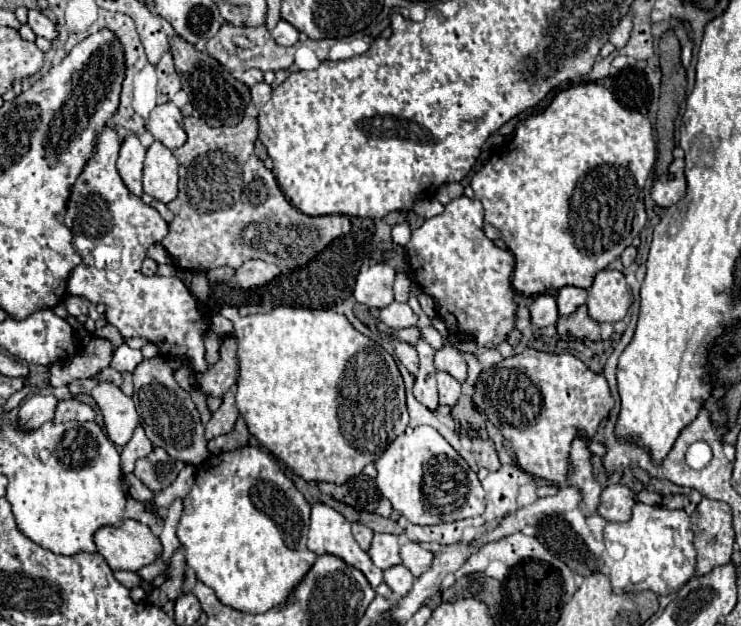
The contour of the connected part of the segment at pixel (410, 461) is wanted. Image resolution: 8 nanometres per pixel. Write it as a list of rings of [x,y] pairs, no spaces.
[[[429,425],[421,427],[407,427],[403,435],[399,435],[387,451],[379,457],[375,463],[377,467],[377,487],[393,503],[393,509],[399,511],[403,517],[407,517],[415,525],[439,525],[439,523],[451,523],[467,517],[477,517],[485,511],[485,491],[477,479],[477,475],[471,471],[471,467],[465,463],[465,459]]]

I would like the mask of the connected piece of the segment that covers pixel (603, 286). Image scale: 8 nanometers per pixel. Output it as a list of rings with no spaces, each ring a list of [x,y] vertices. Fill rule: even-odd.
[[[603,269],[597,273],[587,299],[589,317],[597,323],[615,323],[629,311],[631,295],[629,285],[621,271]]]

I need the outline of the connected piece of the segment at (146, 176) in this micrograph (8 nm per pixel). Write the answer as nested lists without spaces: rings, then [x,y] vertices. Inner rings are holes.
[[[159,141],[147,149],[143,169],[143,191],[157,201],[169,203],[177,197],[177,175],[179,163],[173,153]]]

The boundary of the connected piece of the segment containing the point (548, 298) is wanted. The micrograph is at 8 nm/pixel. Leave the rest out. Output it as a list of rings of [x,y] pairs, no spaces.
[[[549,293],[537,295],[531,305],[531,321],[537,327],[547,327],[547,325],[557,323],[557,319],[559,319],[559,309],[557,309],[555,297]]]

